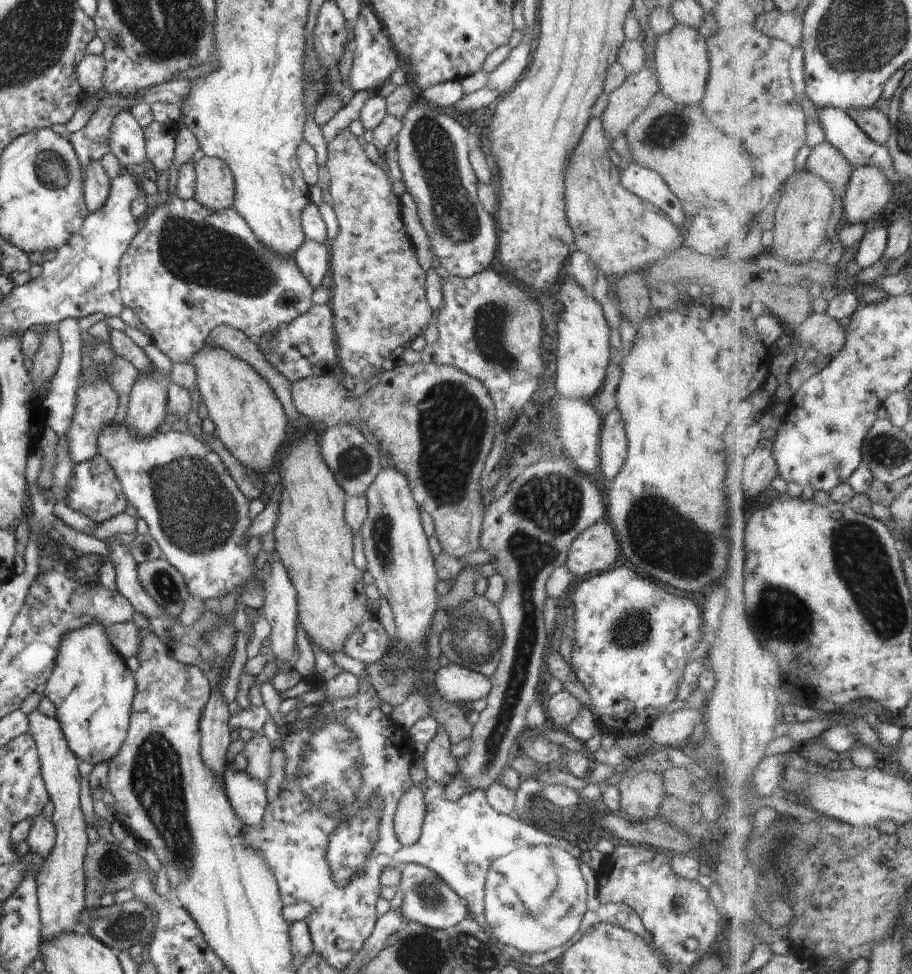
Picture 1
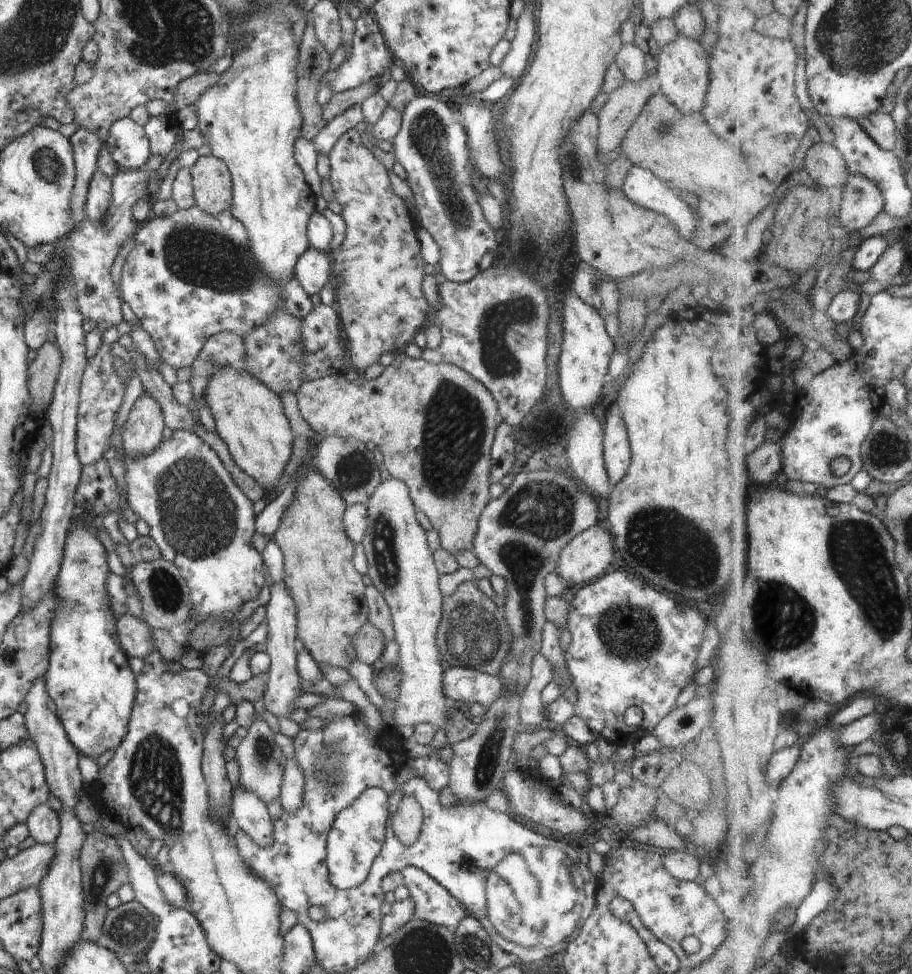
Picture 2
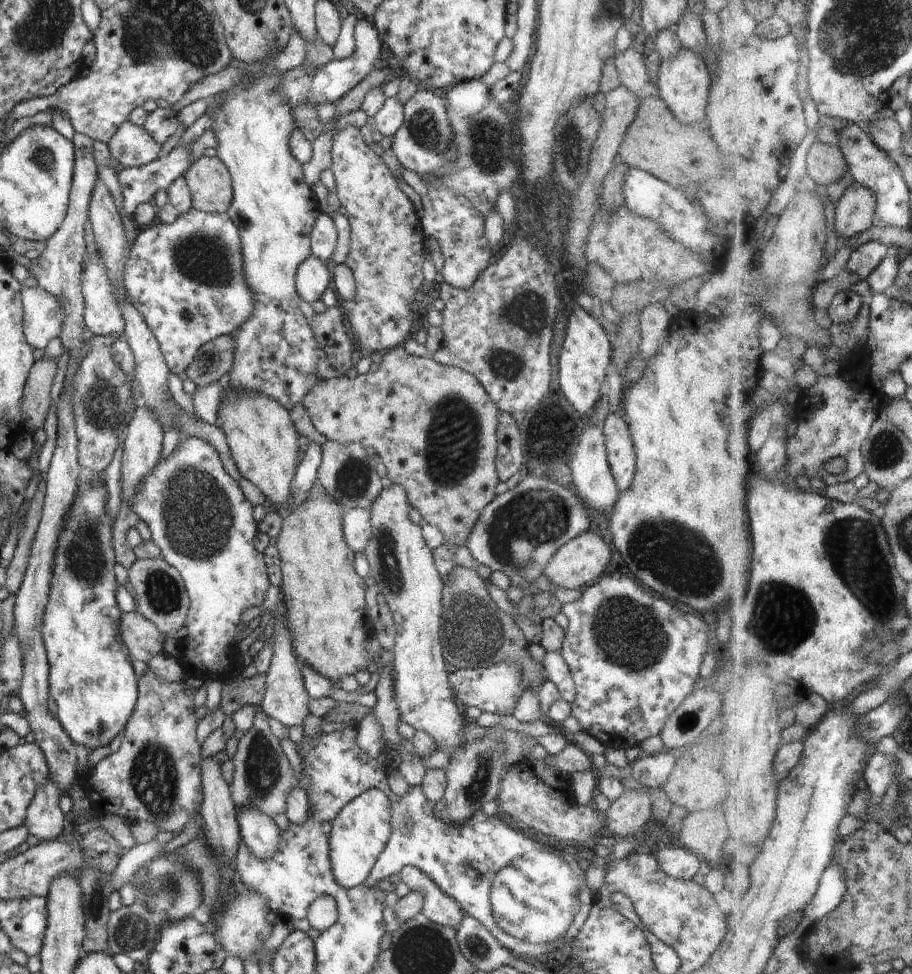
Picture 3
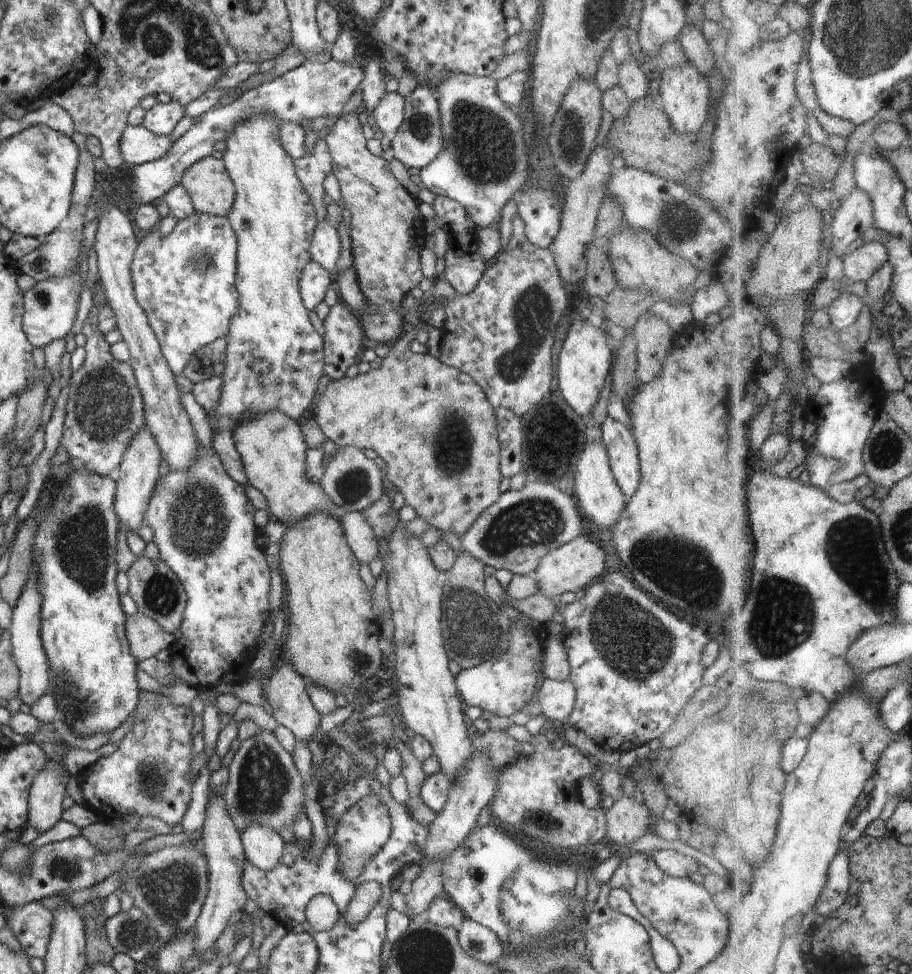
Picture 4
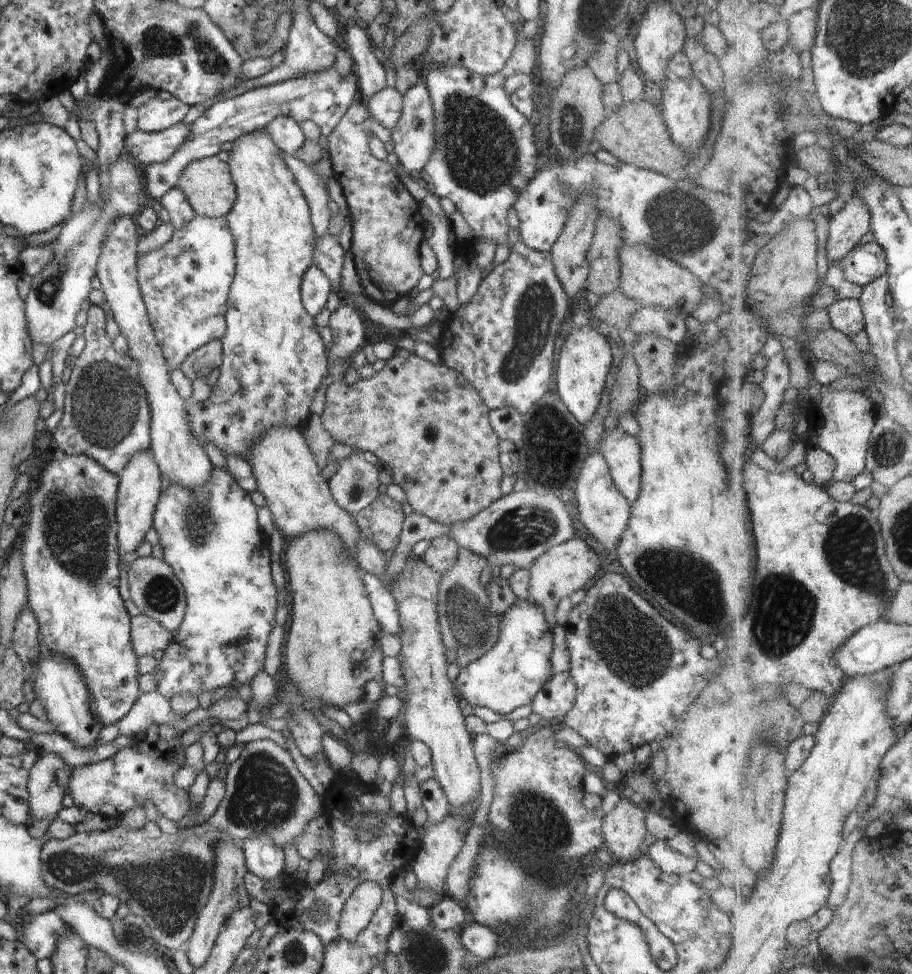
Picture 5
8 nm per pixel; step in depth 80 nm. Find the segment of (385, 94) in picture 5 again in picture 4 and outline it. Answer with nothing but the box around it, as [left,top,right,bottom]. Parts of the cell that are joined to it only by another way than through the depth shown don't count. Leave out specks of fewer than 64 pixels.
[370,93,405,136]

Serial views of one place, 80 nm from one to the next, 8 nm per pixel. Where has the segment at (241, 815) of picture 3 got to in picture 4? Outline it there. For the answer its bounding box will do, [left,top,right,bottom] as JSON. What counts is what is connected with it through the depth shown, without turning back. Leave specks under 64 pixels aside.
[241,823,285,871]

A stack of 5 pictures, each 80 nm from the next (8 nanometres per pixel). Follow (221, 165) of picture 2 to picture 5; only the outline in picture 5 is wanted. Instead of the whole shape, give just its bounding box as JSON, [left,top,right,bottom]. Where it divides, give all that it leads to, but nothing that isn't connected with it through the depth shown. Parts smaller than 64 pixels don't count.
[177,156,237,217]

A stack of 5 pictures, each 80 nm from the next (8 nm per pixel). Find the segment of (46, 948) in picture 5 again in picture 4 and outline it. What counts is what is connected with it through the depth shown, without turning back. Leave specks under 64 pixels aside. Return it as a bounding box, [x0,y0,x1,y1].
[2,901,53,958]

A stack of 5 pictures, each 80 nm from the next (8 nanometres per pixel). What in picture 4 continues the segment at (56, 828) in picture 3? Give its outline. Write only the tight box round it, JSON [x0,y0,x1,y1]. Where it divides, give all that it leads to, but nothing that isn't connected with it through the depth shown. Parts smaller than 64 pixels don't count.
[27,760,69,834]

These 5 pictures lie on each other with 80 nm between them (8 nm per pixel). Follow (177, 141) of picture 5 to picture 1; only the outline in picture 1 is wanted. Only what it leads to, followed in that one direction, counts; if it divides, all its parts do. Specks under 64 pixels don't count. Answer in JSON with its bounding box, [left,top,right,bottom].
[107,111,147,168]

